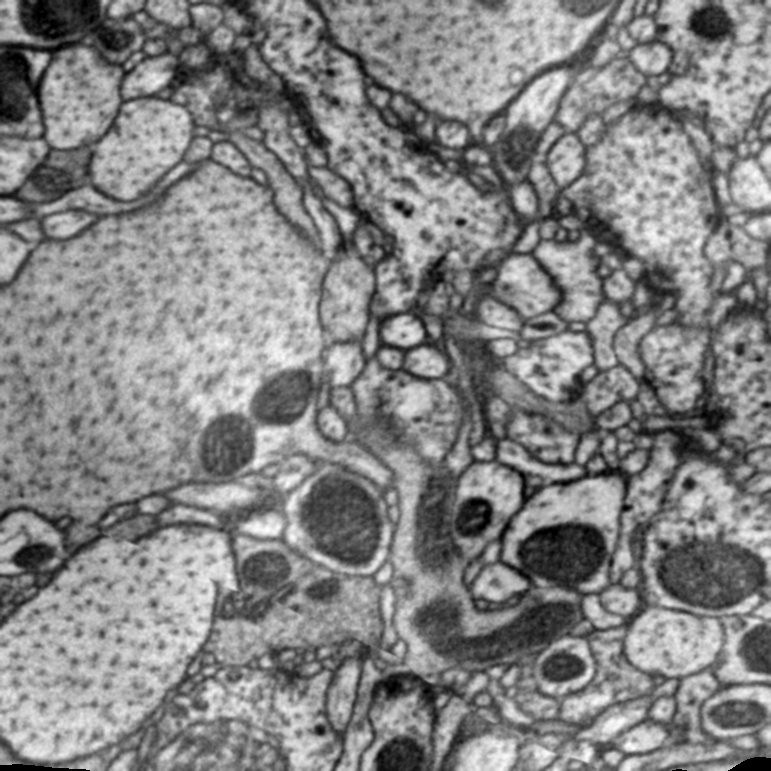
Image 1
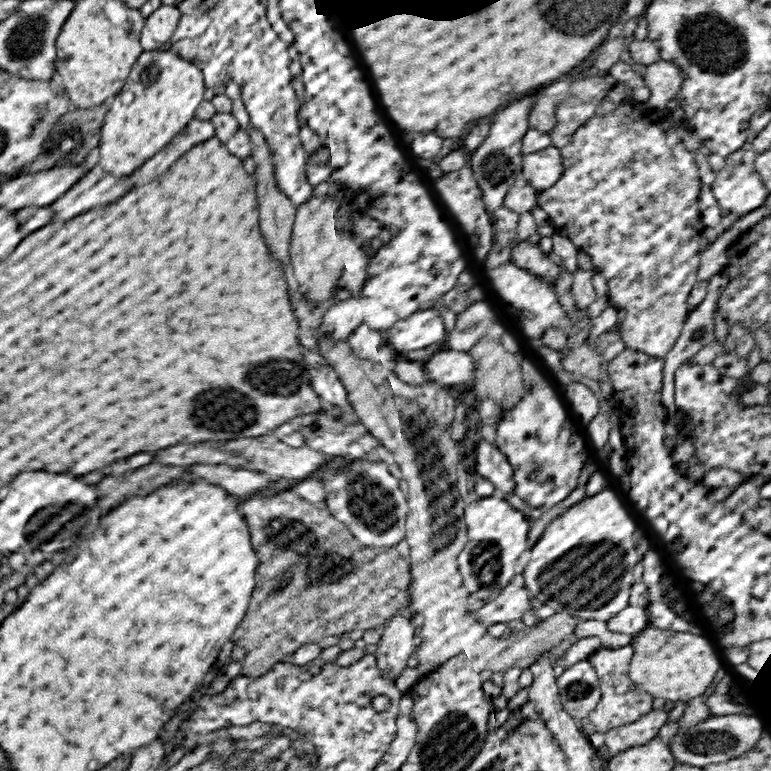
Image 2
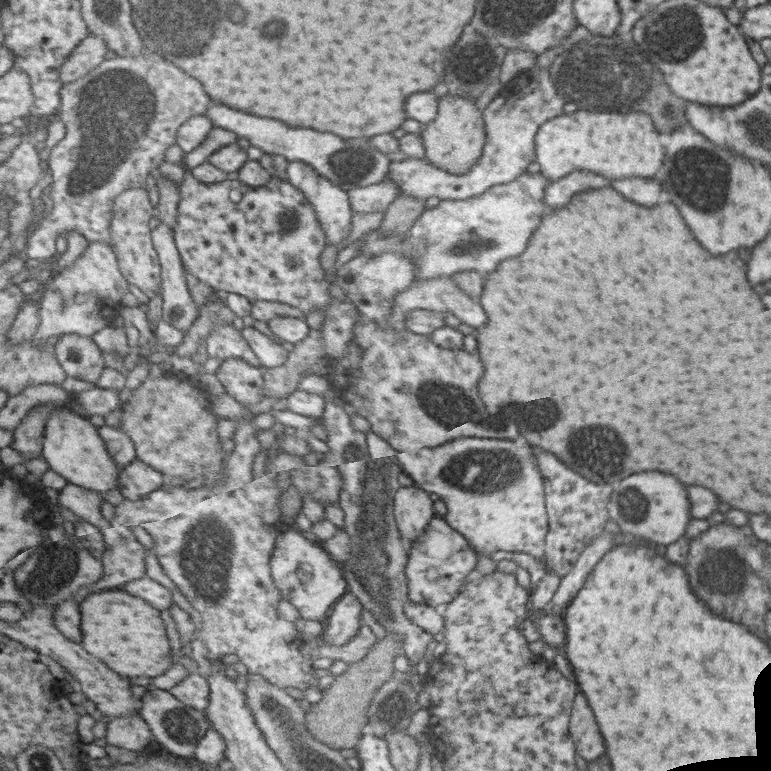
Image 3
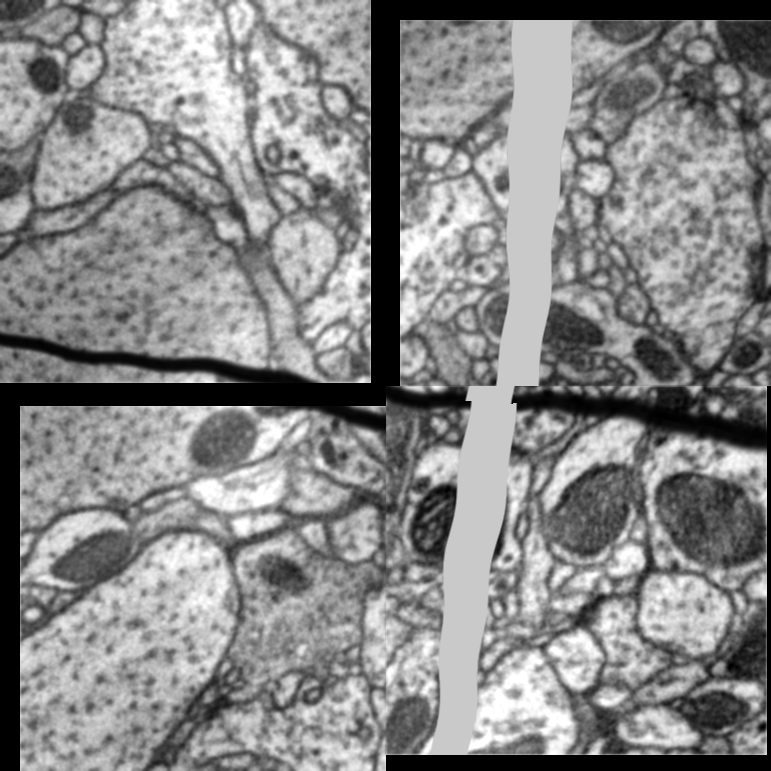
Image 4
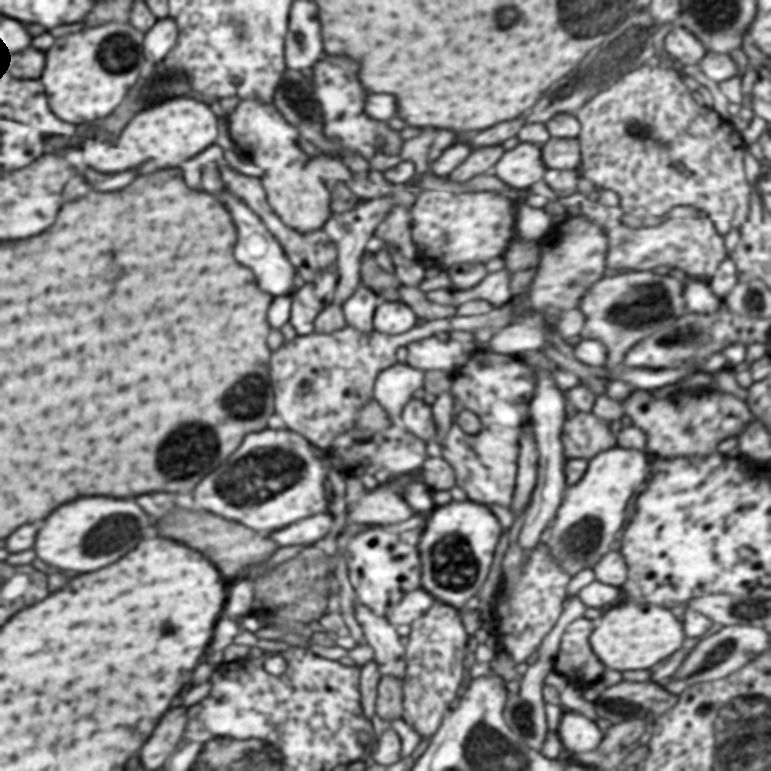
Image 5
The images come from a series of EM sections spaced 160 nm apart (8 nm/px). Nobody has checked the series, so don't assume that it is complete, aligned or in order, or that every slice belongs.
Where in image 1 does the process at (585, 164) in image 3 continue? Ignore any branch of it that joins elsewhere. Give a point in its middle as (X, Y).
(147, 140)

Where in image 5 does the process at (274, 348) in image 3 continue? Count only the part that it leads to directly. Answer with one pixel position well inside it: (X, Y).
(430, 354)

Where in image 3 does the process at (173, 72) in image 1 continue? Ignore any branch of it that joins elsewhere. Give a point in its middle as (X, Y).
(597, 10)

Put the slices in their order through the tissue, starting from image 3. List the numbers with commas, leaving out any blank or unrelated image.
3, 5, 4, 2, 1

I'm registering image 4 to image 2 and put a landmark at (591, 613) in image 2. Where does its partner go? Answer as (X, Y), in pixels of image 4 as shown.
(590, 560)

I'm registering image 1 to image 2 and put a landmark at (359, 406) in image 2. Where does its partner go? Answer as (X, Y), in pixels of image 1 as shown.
(356, 428)

